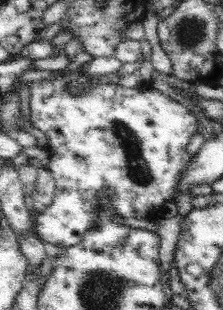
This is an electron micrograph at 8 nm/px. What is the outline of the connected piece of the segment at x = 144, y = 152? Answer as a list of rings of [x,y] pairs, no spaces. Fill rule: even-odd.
[[[69,75],[69,77],[60,77],[55,79],[55,81],[35,81],[31,84],[31,89],[29,93],[31,94],[31,122],[33,123],[33,128],[43,132],[49,138],[49,143],[46,145],[46,150],[49,153],[49,163],[48,170],[53,174],[56,181],[56,190],[52,202],[46,207],[45,213],[34,214],[35,231],[36,235],[42,240],[47,241],[47,243],[53,243],[53,245],[63,247],[71,247],[75,243],[79,243],[79,239],[83,237],[85,231],[90,229],[97,219],[101,215],[120,215],[123,218],[135,218],[139,220],[145,220],[146,218],[156,219],[164,216],[163,211],[163,201],[167,201],[167,197],[171,197],[171,193],[175,191],[175,179],[179,177],[179,173],[183,169],[187,168],[188,162],[190,161],[190,156],[186,152],[190,138],[193,134],[198,131],[198,123],[177,101],[167,95],[163,95],[149,85],[148,83],[142,84],[135,89],[124,89],[123,87],[114,87],[112,84],[108,85],[95,85],[91,87],[89,85],[90,79],[87,77],[78,77],[77,75]],[[73,82],[75,85],[75,90],[81,89],[81,97],[71,97],[69,91],[65,89],[65,84]],[[107,194],[107,203],[100,203],[100,195]]]

